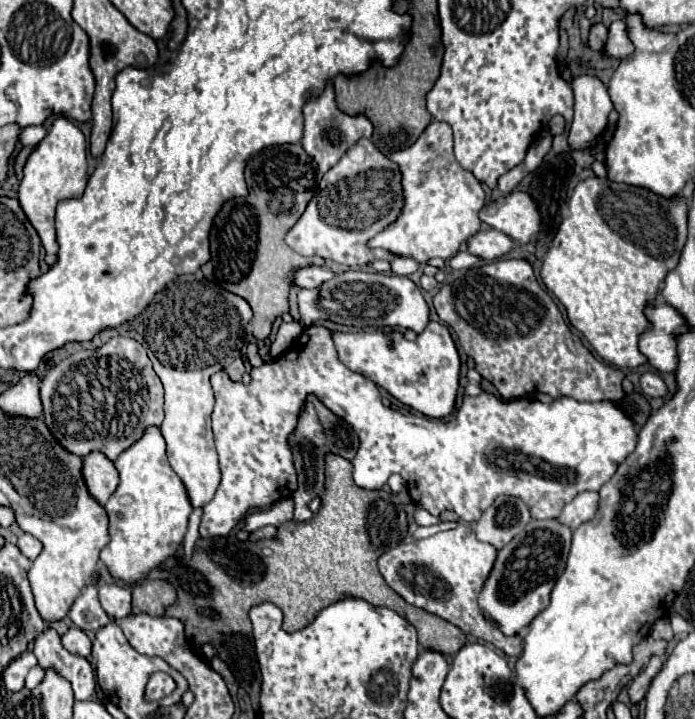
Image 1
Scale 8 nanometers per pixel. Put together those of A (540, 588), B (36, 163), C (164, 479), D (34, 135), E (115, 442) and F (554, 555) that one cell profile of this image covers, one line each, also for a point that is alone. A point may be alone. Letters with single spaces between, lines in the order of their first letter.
A F
B
C
D
E

